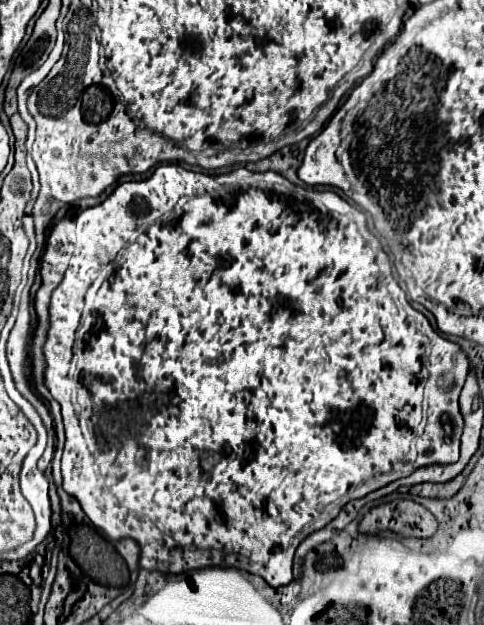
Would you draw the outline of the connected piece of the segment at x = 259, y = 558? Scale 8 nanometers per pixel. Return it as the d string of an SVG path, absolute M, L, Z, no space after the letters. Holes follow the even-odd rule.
M160 165L152 177L144 179L144 181L128 181L118 185L108 199L102 205L84 209L78 219L76 219L76 247L70 259L70 265L66 269L66 275L62 279L62 283L56 287L52 301L50 301L50 331L48 331L48 341L44 347L46 353L46 361L48 361L48 369L46 369L46 387L50 389L52 397L60 403L62 407L62 417L64 417L64 427L66 427L66 445L64 445L64 455L62 455L62 477L64 477L64 491L74 495L84 513L88 515L88 519L112 541L120 541L120 539L134 539L139 544L140 551L140 567L146 571L160 571L160 573L184 573L184 571L192 571L192 569L202 569L202 567L210 567L210 565L220 565L220 567L236 567L236 569L244 569L248 573L260 575L266 579L268 585L272 587L282 587L288 585L294 575L292 575L294 551L298 547L310 531L324 527L328 521L332 521L338 511L350 501L350 499L359 499L367 494L390 483L396 481L400 477L410 475L414 469L422 467L422 465L430 465L430 463L454 463L458 461L458 451L460 451L460 435L462 435L462 415L458 411L458 395L464 387L466 375L468 375L468 359L466 355L460 351L460 347L444 337L440 337L430 321L416 311L404 291L400 289L400 285L394 281L398 275L396 265L394 265L394 255L388 247L390 239L384 239L376 227L374 227L374 219L368 211L364 211L362 207L358 207L352 199L346 197L340 199L336 193L332 191L312 191L312 189L300 189L296 185L292 185L288 179L284 179L282 175L274 173L274 171L266 171L266 173L252 173L244 167L234 169L230 173L220 173L220 175L208 175L208 173L196 173L196 171L188 171L180 165ZM70 389L78 389L76 391L76 403L72 403L70 399ZM158 531L162 531L164 535L172 537L174 547L170 549L162 549L162 543L158 547Z

